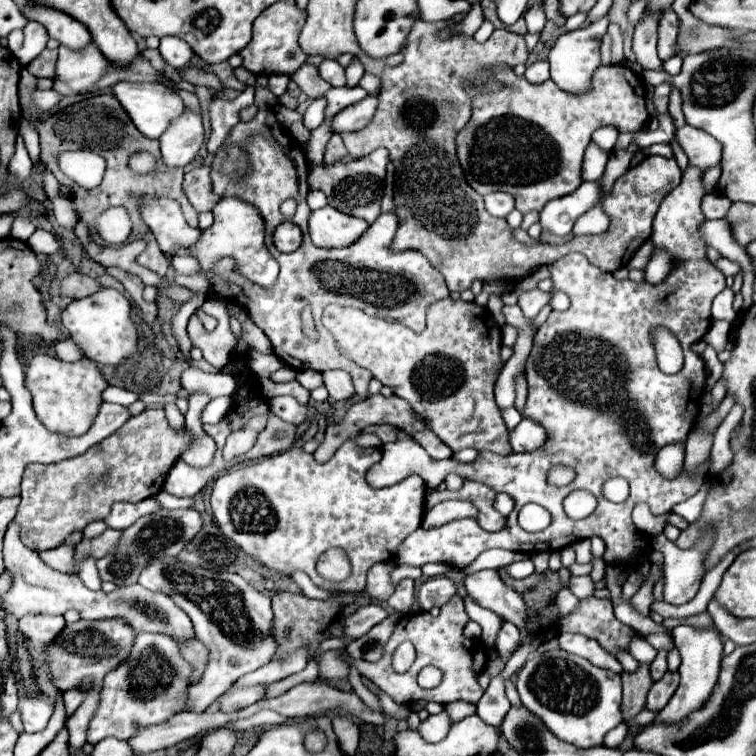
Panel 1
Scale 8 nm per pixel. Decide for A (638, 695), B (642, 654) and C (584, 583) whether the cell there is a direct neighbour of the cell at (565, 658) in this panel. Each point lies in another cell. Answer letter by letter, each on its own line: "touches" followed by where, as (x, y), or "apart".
A: touches (621, 698)
B: apart
C: apart

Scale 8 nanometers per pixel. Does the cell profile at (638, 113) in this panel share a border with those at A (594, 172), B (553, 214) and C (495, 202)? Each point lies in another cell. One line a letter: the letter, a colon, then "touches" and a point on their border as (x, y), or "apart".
A: touches (583, 160)
B: touches (562, 196)
C: touches (506, 192)

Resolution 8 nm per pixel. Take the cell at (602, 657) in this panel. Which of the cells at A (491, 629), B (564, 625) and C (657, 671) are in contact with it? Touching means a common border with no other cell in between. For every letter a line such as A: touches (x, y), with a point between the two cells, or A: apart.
A: apart
B: touches (590, 638)
C: apart

